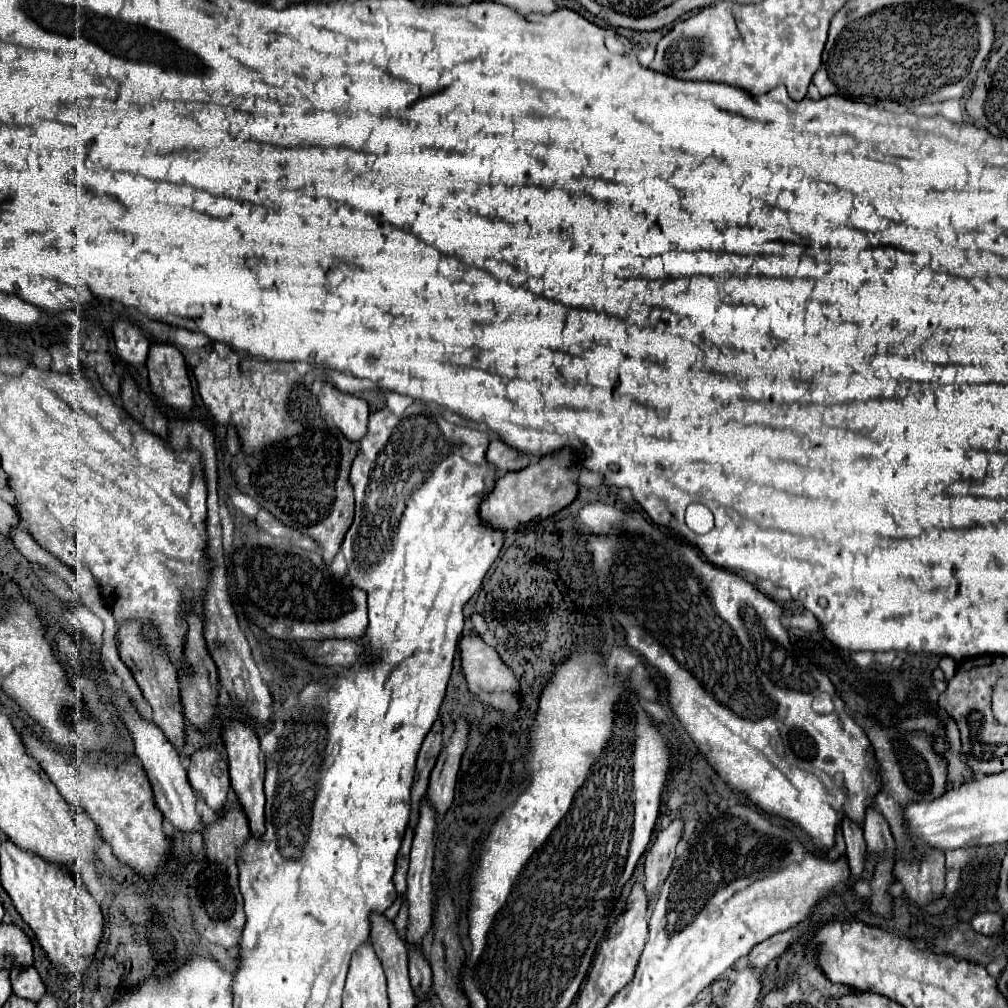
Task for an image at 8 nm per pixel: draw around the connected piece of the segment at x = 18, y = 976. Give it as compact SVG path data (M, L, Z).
M15 966L11 970L11 984L13 984L13 994L19 998L39 1002L41 996L45 994L45 986L33 966L29 966L29 968Z

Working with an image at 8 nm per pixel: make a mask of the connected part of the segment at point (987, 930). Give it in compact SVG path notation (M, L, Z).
M979 912L973 916L971 926L975 932L979 932L983 936L995 936L995 932L1003 930L1003 920L1005 920L1005 916L997 914L997 912Z

